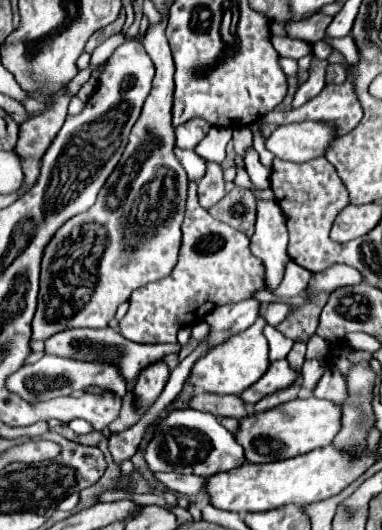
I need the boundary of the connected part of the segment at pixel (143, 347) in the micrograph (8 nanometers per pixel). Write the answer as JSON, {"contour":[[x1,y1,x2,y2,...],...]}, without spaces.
{"contour":[[74,328,74,330,64,330,64,332,58,332,58,334,50,336,44,342,44,352,46,354,54,354,54,356,62,356,62,358,74,358,74,360,84,360,84,362,114,364,126,384,136,380,138,374,146,366,150,366,150,364,154,364,158,360,164,360,168,354,174,354,180,348,182,346,178,342,176,344,136,344,136,342,126,340,124,336,120,336,120,332,116,332,112,328,100,328,100,330]]}

